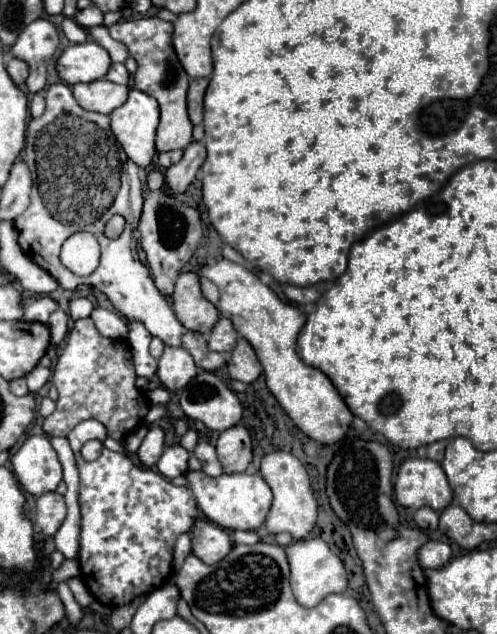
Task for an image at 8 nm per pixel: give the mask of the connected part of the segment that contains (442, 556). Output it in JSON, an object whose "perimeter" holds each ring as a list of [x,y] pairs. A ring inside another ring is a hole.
{"perimeter":[[[428,541],[418,551],[418,559],[424,569],[438,569],[438,567],[446,565],[450,561],[450,555],[452,555],[452,549],[444,541]]]}

